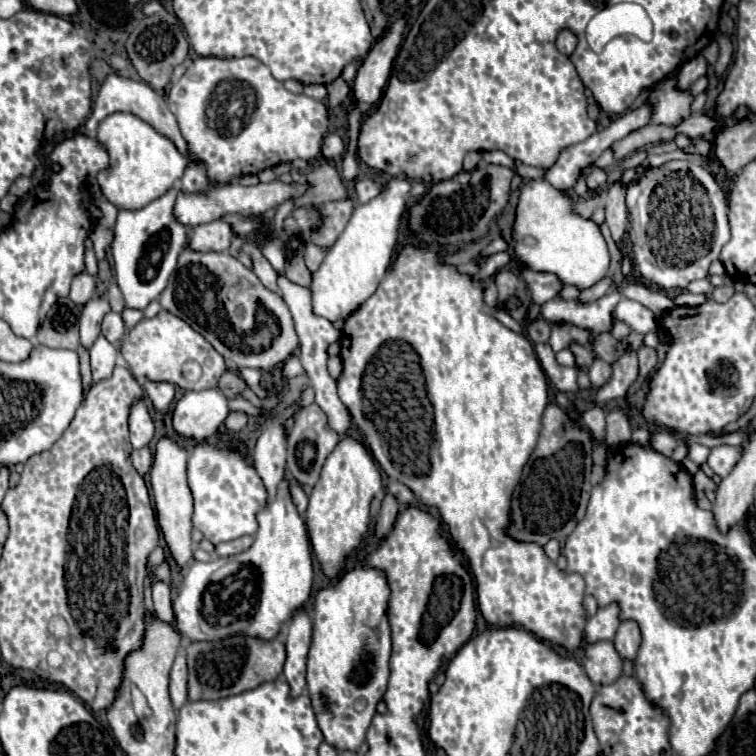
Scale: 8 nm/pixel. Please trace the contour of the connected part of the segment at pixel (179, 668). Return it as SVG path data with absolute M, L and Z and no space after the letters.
M181 653L175 657L175 663L171 669L169 693L171 693L173 707L179 711L181 705L187 703L187 663L185 663L185 655Z

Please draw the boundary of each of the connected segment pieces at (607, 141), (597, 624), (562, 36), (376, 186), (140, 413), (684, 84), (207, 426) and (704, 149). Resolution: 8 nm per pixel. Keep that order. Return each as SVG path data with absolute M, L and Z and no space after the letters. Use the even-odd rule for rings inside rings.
M643 105L643 107L639 107L637 111L629 111L629 113L625 113L623 117L619 117L617 121L613 121L611 127L607 127L607 129L603 129L603 131L597 131L597 135L593 135L593 137L597 137L597 157L599 157L611 143L623 139L625 135L629 135L629 133L635 131L635 129L645 127L645 125L649 123L649 117L651 117L651 107L649 107L649 105Z
M611 603L607 607L599 607L593 617L587 619L585 625L585 641L603 641L603 639L613 639L615 631L619 627L619 607L617 603Z
M563 29L563 31L557 35L557 49L559 49L561 53L565 53L565 55L571 55L575 47L577 47L577 37L575 37L571 31Z
M367 177L365 179L359 179L355 183L355 193L357 193L359 203L365 203L365 201L377 197L381 191L383 191L383 185L381 183L375 183L373 179L367 179Z
M137 401L131 409L129 415L129 431L131 431L131 445L133 449L141 449L147 447L149 441L153 439L155 427L153 427L153 419L149 413L149 407L145 405L145 401Z
M697 55L689 61L685 61L685 65L681 65L681 71L677 75L677 85L681 89L687 89L705 73L707 73L707 61L705 61L703 55Z
M219 389L187 391L173 409L173 429L179 437L201 443L217 433L227 413L229 403Z
M693 139L689 147L685 147L685 153L693 153L693 155L709 155L711 153L711 139Z

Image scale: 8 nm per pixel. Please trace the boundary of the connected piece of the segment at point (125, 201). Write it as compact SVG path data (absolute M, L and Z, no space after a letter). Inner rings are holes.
M113 113L105 117L97 127L95 139L109 153L109 169L99 171L95 181L99 183L103 197L119 209L143 209L177 185L187 165L187 159L167 137L131 113Z

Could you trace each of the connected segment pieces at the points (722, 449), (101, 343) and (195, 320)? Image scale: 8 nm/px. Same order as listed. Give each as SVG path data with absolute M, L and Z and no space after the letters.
M717 445L711 449L707 465L713 469L715 475L729 475L739 459L741 459L741 447Z
M103 335L97 337L97 341L91 347L91 371L93 371L93 381L101 381L111 377L113 367L117 365L119 349L109 343Z
M185 247L159 303L187 321L229 363L239 367L273 369L299 347L293 317L283 297L269 291L249 267L229 253L197 253Z

